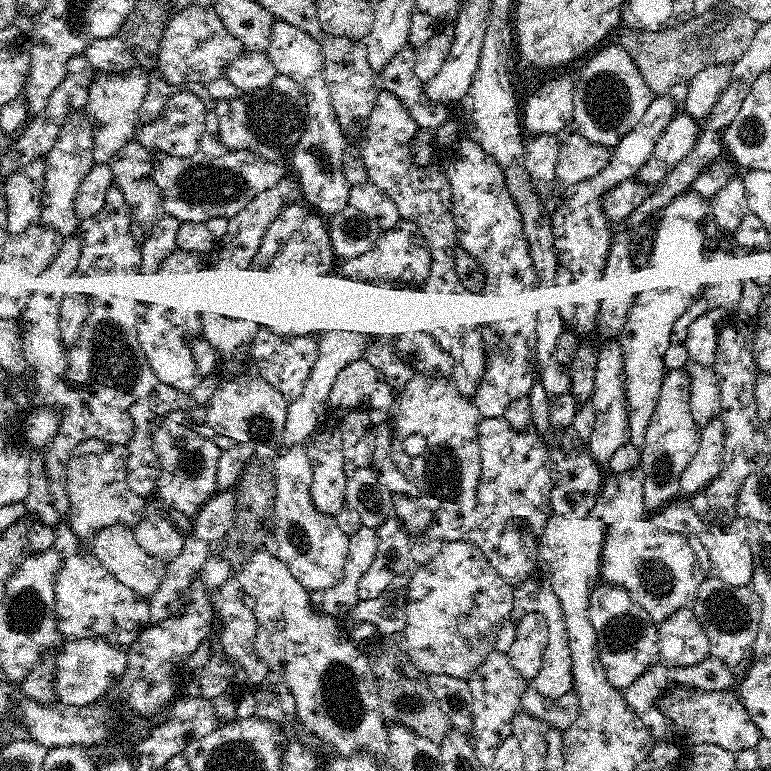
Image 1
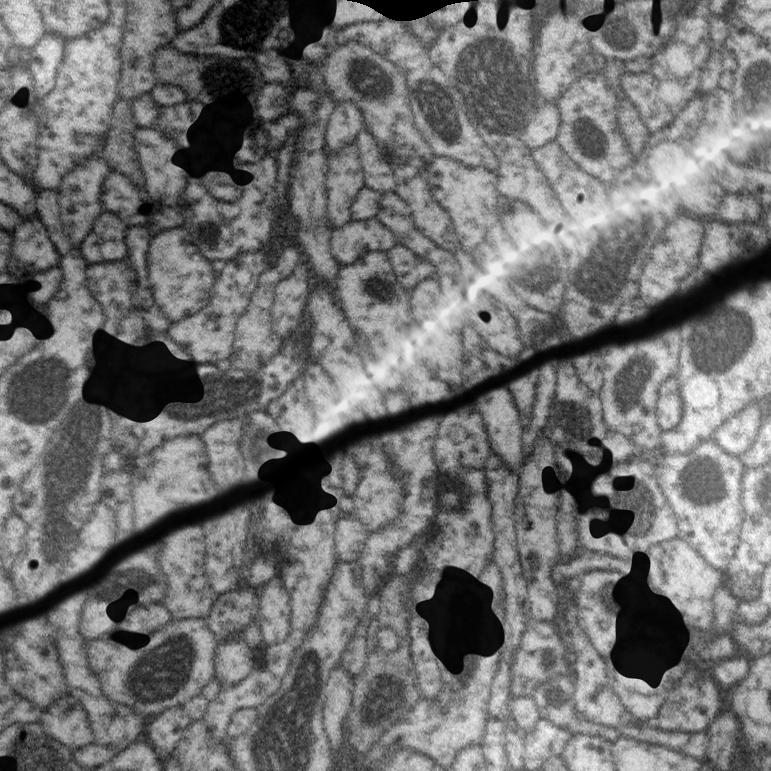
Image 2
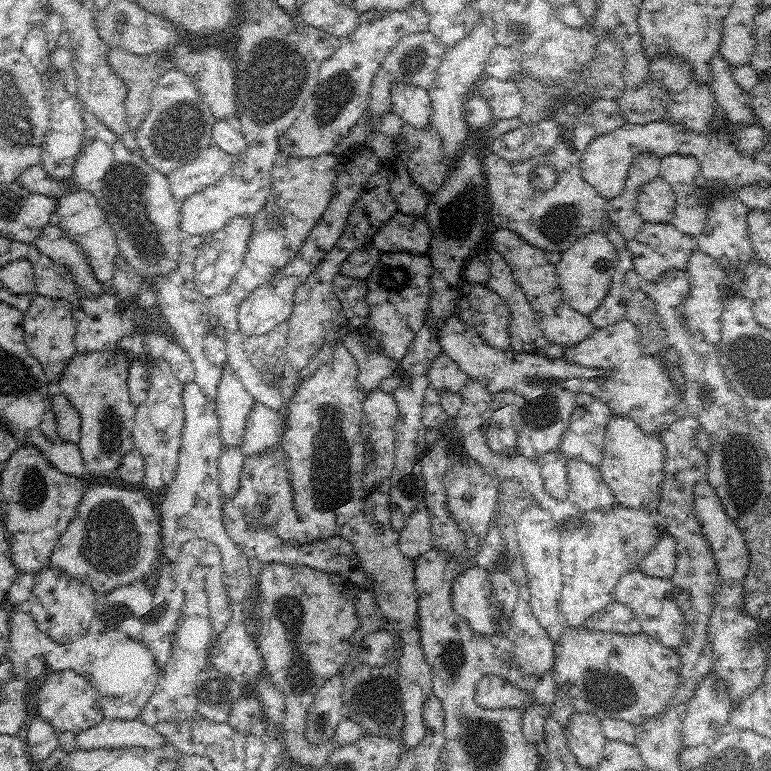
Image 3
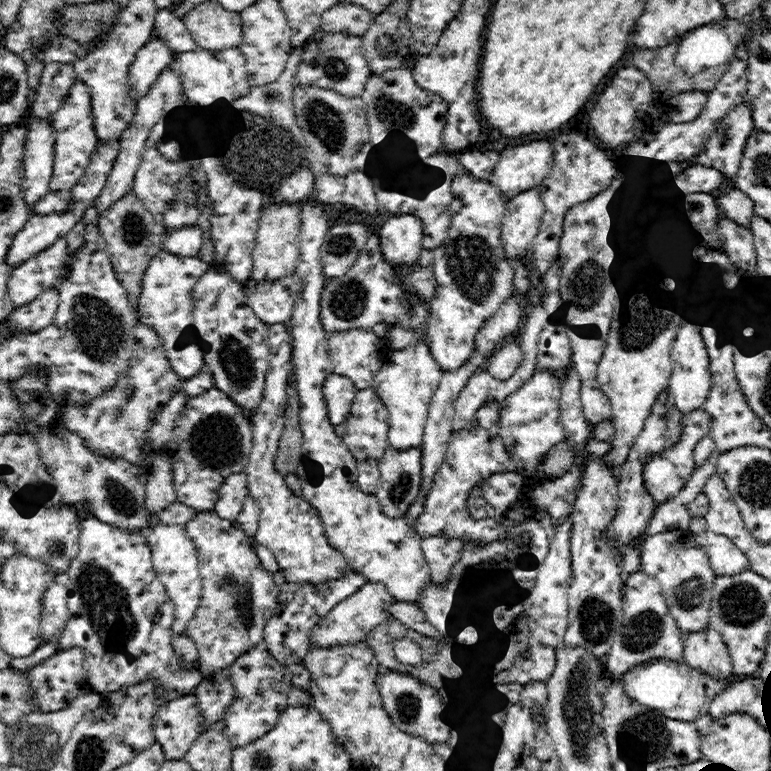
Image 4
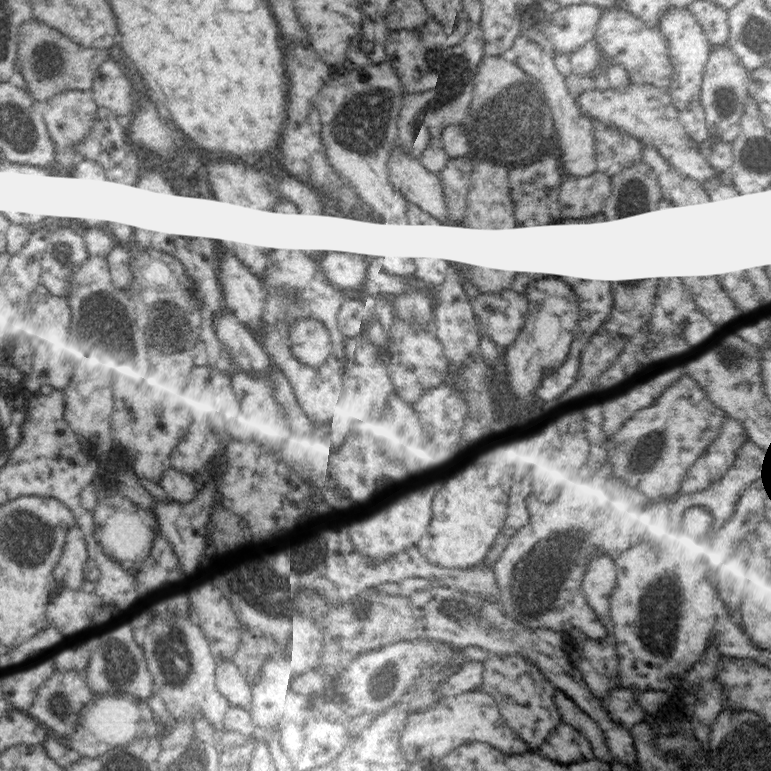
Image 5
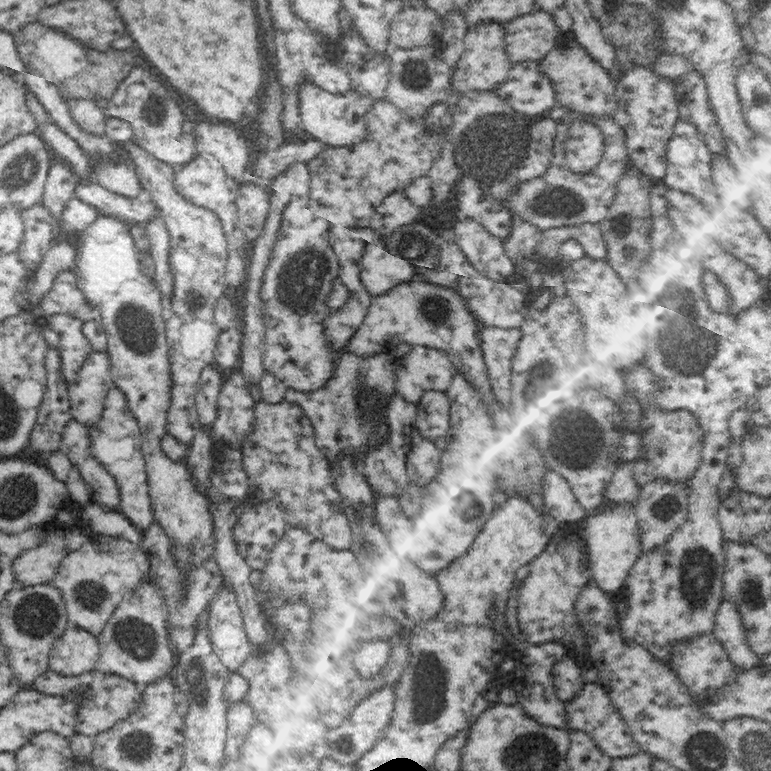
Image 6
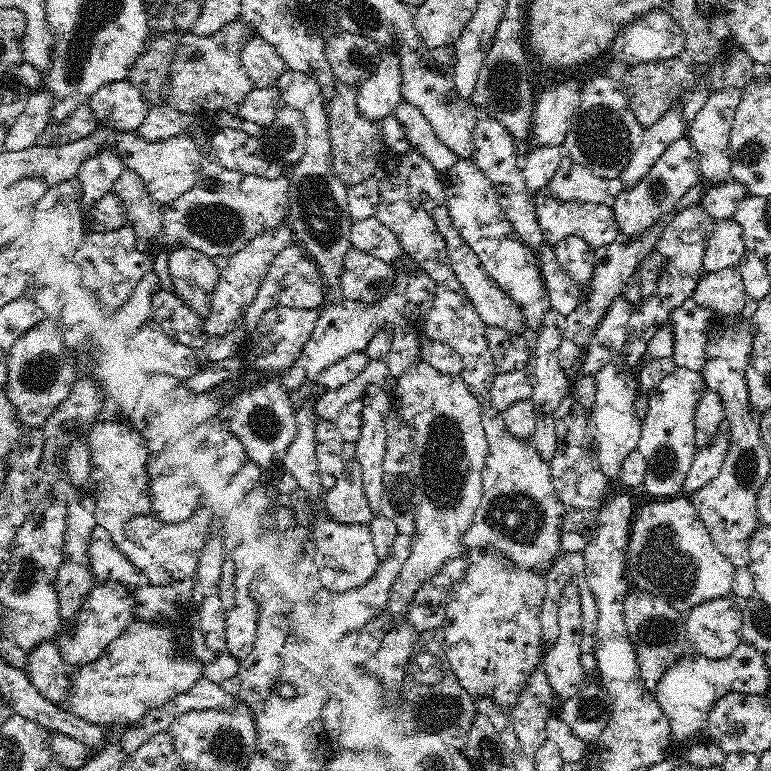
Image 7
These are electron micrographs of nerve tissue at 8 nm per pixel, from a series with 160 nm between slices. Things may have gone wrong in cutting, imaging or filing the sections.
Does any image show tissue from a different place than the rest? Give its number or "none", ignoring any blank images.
none

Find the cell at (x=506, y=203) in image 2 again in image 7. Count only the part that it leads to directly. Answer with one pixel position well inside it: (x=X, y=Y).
(x=563, y=291)

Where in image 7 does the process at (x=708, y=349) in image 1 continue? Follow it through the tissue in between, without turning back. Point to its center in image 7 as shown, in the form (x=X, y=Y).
(x=691, y=325)

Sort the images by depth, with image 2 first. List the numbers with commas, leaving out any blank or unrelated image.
2, 3, 7, 1, 6, 4, 5

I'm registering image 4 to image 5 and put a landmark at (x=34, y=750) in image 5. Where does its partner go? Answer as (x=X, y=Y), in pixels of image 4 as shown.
(x=737, y=714)

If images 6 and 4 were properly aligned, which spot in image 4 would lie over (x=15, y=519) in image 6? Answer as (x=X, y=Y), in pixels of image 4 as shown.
(x=760, y=507)

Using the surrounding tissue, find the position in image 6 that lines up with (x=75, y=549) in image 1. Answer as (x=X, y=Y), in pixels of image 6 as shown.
(x=697, y=525)

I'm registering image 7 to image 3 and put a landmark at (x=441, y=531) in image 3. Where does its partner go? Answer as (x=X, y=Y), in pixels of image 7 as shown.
(x=363, y=554)

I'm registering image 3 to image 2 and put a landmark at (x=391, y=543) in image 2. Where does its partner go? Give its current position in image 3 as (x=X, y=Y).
(x=374, y=555)

